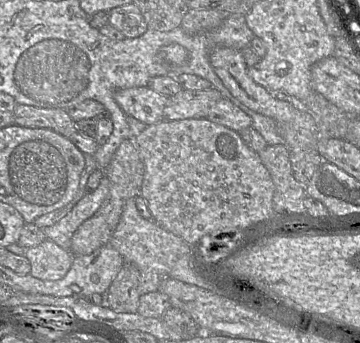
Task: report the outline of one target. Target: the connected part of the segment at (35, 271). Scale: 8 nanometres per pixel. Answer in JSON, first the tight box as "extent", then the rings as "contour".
{"extent":[26,238,73,280],"contour":[[[46,238],[41,244],[26,250],[30,275],[40,280],[62,279],[71,267],[73,255]]]}

